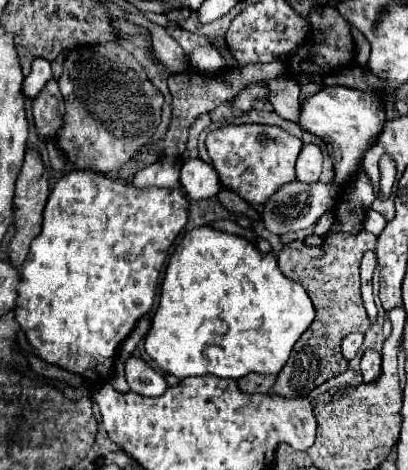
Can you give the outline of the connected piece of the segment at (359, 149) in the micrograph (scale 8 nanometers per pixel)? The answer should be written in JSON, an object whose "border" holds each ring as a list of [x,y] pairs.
{"border":[[[328,86],[302,100],[298,126],[326,144],[326,150],[334,162],[334,182],[338,190],[342,190],[350,184],[350,178],[354,178],[364,152],[370,148],[370,142],[380,134],[382,122],[386,122],[386,112],[378,94],[374,96],[344,86]]]}

